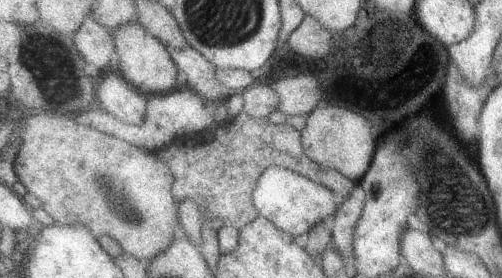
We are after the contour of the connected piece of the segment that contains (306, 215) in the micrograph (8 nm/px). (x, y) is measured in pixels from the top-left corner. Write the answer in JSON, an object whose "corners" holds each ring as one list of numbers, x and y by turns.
{"corners":[[272,166,268,170,264,170,258,188,254,192,254,202,262,214,262,218,272,220,280,230,292,234,292,236,300,236,300,234,308,234,312,228,330,222,334,218,334,214,340,208,340,198,336,196,336,192,328,186,322,186,318,182,314,182,312,178,306,178,300,172,294,170,286,170,282,166]]}

